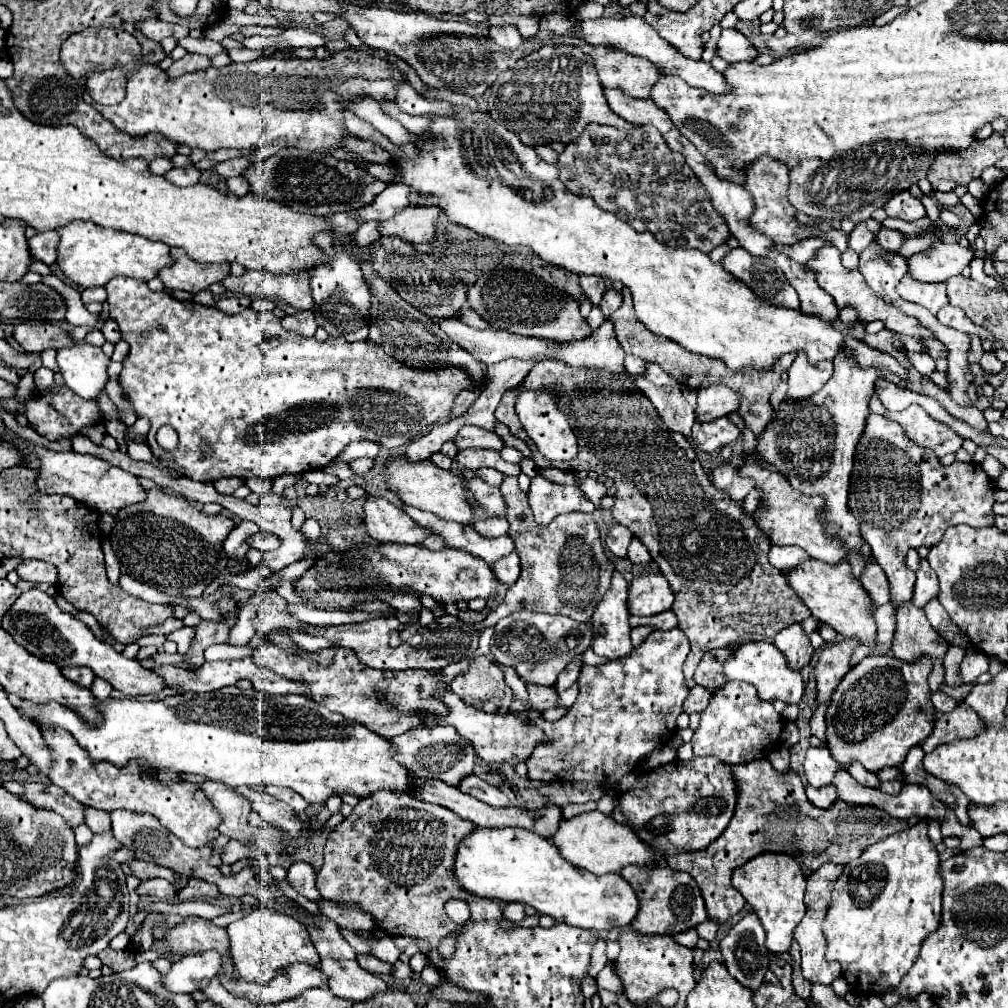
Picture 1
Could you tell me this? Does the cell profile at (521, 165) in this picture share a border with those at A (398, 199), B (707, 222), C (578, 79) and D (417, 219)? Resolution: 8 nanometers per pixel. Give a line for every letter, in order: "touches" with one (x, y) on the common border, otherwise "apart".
A: touches (407, 185)
B: touches (624, 221)
C: touches (509, 130)
D: touches (435, 205)

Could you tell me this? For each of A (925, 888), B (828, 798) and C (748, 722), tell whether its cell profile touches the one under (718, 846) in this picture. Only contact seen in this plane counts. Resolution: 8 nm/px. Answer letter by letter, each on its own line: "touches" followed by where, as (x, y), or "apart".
A: touches (873, 844)
B: touches (813, 804)
C: touches (749, 761)

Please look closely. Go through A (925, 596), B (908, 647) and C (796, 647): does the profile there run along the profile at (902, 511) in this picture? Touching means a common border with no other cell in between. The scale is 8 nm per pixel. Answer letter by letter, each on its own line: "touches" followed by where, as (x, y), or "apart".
A: touches (913, 586)
B: touches (903, 605)
C: apart

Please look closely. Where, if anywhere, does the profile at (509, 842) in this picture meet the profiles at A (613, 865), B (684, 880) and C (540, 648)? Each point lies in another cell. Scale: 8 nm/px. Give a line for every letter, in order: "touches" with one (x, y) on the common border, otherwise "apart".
A: touches (576, 865)
B: touches (635, 895)
C: apart

